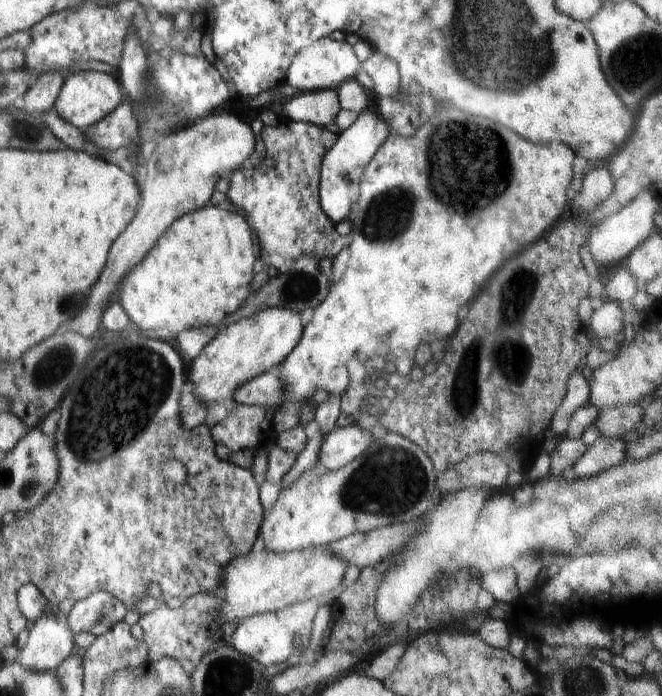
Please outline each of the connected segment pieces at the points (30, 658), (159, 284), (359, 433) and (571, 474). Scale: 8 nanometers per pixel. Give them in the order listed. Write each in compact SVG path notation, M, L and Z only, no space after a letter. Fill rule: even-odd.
M67 599L60 602L57 609L53 608L51 614L42 615L34 624L28 628L27 642L19 650L19 662L32 671L50 672L56 674L58 666L69 656L72 655L74 647L74 633L68 627L67 619L72 606L76 604L75 600Z
M206 204L179 217L164 230L146 257L120 284L119 304L136 330L167 330L177 336L185 329L218 325L226 316L240 309L252 294L249 287L256 250L254 234L243 215Z
M354 423L347 428L333 429L326 437L323 438L322 447L318 459L318 469L324 467L330 471L338 471L360 457L374 442L374 436L371 430L361 428L358 423Z
M602 436L587 446L587 450L578 461L562 474L564 478L584 479L594 477L600 472L620 465L626 460L626 443L617 437Z

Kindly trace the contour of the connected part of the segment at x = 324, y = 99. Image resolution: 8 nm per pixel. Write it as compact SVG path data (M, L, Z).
M337 88L321 89L320 91L315 92L300 92L293 98L283 100L282 102L285 105L283 111L284 118L317 126L325 126L333 122L336 119L338 112L341 110Z

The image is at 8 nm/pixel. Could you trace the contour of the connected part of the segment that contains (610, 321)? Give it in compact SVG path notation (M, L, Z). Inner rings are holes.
M603 299L603 304L594 310L590 326L594 335L599 338L617 337L623 328L627 315L617 302Z

